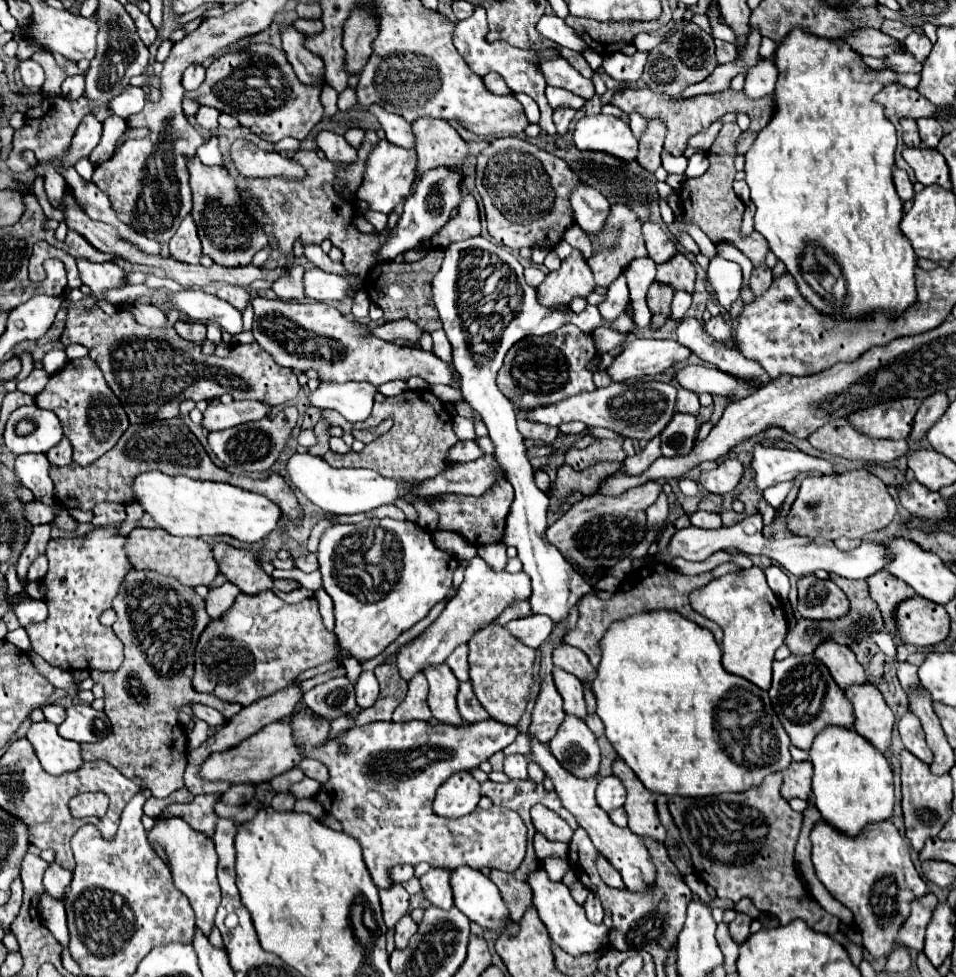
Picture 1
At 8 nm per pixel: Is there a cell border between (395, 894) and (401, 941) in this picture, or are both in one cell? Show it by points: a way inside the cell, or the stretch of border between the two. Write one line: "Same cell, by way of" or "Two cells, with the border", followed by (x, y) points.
Two cells, with the border (395, 929), (396, 923), (398, 923), (398, 921), (400, 921), (400, 919), (402, 919), (402, 917), (406, 915), (406, 913), (410, 912)

